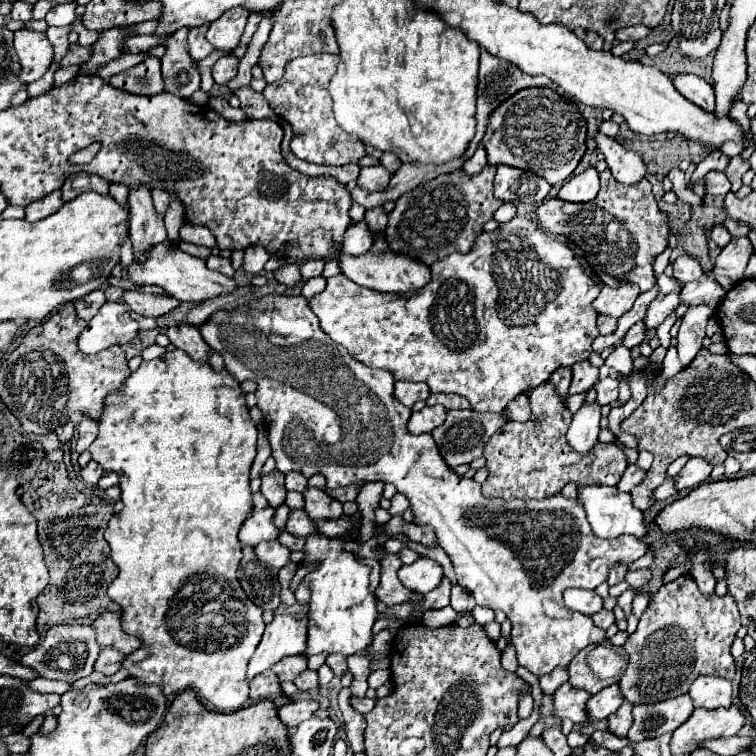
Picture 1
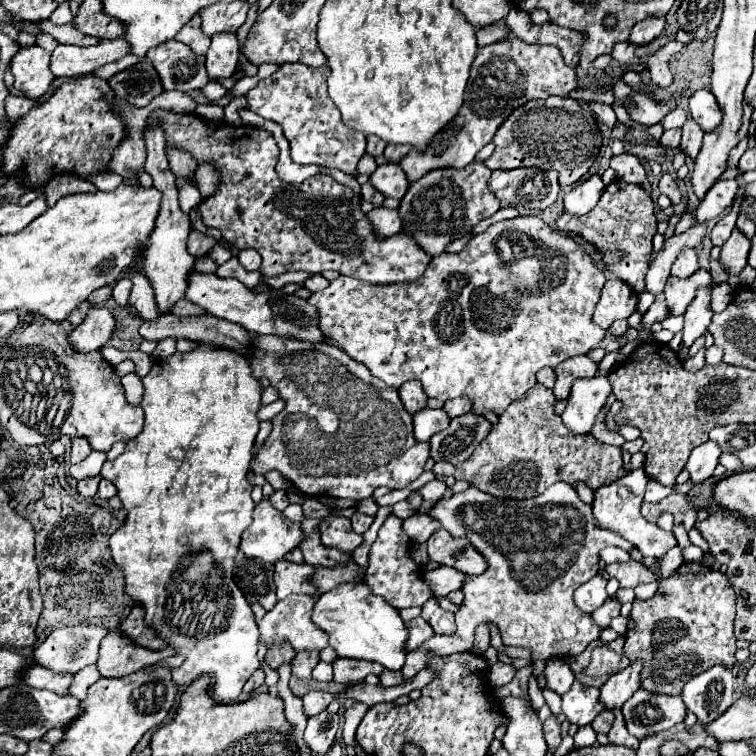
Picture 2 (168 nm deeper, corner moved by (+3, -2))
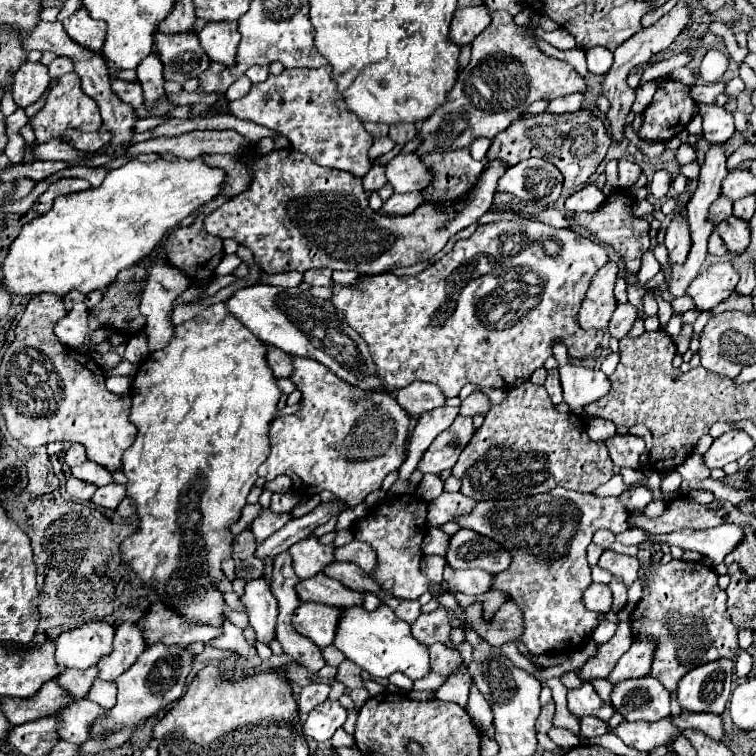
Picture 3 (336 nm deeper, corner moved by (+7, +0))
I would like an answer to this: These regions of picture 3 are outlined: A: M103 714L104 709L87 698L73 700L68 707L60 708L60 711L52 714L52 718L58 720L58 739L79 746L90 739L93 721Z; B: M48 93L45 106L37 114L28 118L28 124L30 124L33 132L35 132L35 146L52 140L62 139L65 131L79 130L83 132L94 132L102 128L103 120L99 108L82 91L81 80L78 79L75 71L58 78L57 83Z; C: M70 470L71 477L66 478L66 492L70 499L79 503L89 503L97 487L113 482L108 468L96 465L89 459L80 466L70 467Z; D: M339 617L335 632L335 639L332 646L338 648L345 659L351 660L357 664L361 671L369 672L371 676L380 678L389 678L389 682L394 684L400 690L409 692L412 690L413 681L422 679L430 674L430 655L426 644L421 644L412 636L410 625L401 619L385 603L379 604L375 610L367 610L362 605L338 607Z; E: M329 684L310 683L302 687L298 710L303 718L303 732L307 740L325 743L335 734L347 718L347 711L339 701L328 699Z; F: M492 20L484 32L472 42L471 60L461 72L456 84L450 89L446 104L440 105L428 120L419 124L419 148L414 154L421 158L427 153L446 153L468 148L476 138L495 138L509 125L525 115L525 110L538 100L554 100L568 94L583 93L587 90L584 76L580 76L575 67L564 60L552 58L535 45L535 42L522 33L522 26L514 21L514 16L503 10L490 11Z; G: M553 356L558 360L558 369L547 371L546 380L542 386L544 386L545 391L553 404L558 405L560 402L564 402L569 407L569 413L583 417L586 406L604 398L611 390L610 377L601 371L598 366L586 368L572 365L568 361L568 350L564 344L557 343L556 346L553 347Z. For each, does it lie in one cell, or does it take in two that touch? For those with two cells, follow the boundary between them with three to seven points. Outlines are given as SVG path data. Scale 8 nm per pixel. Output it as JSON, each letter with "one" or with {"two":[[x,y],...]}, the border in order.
{"A":"one","B":"one","C":{"two":[[71,476],[85,481],[98,486]]},"D":{"two":[[388,677],[393,672],[402,672],[412,681]]},"E":{"two":[[327,699],[319,703],[304,717]]},"F":"one","G":{"two":[[558,369],[557,375],[561,387],[562,401]]}}

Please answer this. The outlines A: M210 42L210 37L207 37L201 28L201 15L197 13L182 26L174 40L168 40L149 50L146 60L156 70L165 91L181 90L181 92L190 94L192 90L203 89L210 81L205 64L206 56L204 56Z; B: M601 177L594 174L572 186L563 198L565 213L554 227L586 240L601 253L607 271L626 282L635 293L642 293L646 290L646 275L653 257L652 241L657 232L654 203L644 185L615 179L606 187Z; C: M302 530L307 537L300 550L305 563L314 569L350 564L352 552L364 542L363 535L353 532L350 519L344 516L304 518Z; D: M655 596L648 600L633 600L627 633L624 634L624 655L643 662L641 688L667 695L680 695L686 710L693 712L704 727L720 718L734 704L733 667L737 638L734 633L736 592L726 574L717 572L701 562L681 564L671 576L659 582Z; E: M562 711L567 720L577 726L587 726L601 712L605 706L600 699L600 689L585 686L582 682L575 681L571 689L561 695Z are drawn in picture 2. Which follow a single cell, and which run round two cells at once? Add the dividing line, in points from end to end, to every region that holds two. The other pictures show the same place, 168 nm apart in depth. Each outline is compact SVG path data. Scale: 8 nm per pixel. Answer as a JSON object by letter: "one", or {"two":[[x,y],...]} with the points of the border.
{"A":{"two":[[174,40],[185,43],[196,53],[203,55]]},"B":{"two":[[605,186],[594,207],[586,213],[576,214],[565,211]]},"C":{"two":[[322,519],[319,524],[321,543],[327,548],[338,549],[350,556]]},"D":{"two":[[730,667],[717,664],[701,673],[693,675],[682,686],[680,695]]},"E":"one"}

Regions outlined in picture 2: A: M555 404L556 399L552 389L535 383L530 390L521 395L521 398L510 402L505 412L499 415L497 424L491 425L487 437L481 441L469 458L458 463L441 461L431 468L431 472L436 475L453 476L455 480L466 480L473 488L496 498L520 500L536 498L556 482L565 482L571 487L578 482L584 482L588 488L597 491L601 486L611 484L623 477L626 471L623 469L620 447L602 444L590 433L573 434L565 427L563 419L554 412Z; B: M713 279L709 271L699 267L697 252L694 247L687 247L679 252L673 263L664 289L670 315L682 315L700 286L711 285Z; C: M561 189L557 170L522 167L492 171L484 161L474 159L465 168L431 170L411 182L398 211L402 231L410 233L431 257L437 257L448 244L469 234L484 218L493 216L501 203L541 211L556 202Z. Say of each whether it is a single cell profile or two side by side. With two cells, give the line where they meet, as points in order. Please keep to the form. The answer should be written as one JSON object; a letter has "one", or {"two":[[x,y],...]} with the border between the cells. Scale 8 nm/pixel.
{"A":"one","B":{"two":[[699,267],[687,277],[670,275]]},"C":{"two":[[492,171],[488,178],[487,186],[502,202]]}}

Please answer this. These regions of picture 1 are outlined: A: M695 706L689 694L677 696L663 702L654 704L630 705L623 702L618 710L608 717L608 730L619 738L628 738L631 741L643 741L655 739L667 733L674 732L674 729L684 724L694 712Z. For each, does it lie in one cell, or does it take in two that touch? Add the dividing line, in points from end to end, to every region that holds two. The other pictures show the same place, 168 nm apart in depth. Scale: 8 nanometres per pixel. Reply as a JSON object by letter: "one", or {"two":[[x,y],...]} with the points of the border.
{"A":{"two":[[633,706],[631,711],[633,719],[627,732],[627,737]]}}

